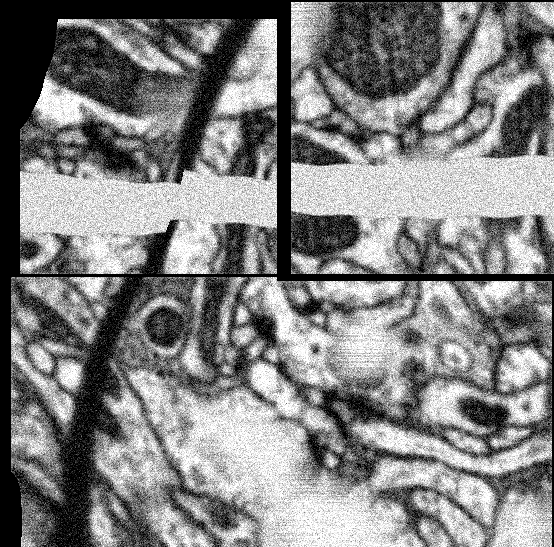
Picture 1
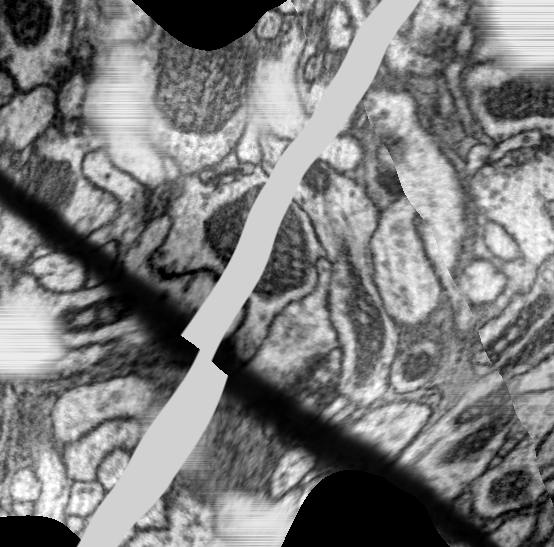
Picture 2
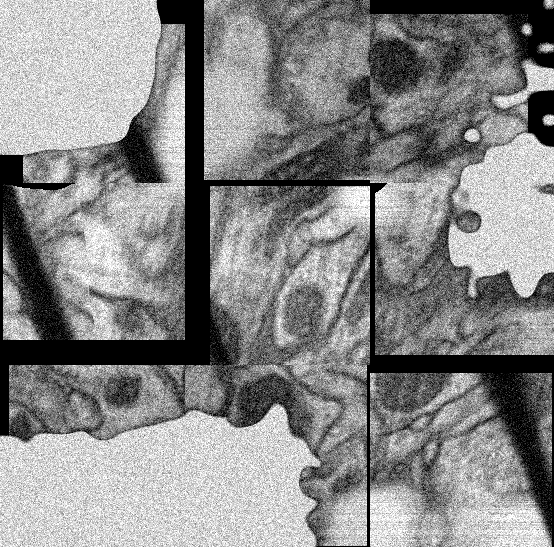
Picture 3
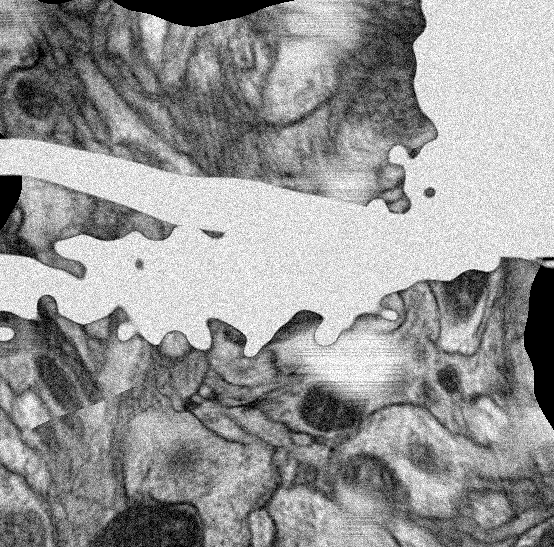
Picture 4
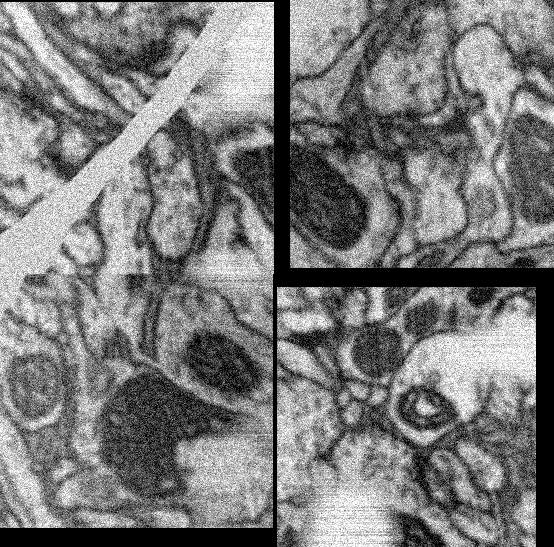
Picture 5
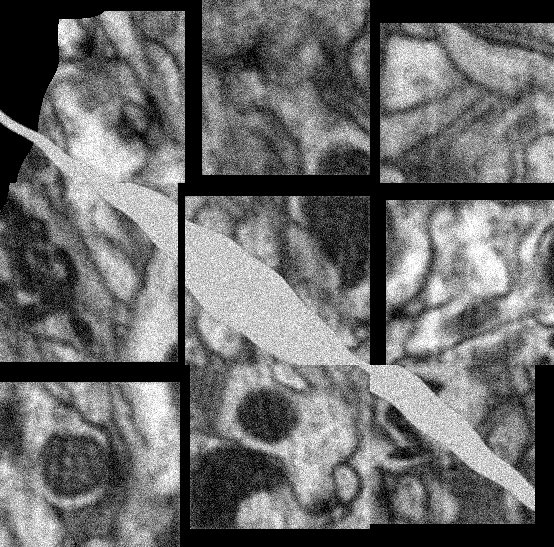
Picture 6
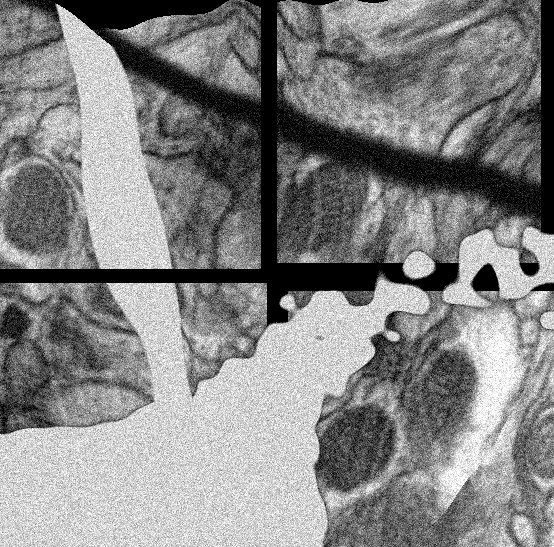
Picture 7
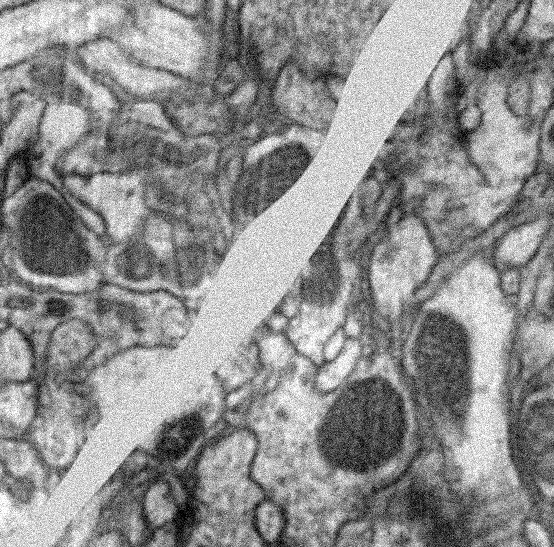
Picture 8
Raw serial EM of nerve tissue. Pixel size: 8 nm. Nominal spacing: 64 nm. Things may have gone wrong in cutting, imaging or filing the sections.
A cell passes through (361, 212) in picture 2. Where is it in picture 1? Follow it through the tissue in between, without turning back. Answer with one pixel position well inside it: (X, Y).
(240, 149)

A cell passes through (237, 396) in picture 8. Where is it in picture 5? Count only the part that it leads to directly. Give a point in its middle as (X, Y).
(378, 394)

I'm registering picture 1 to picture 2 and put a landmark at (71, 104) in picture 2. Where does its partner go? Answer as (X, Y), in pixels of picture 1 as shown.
(515, 45)

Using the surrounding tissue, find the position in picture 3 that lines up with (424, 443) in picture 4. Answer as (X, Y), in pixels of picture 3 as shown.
(127, 382)

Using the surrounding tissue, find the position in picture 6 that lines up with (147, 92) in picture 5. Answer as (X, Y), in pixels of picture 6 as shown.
(258, 95)

